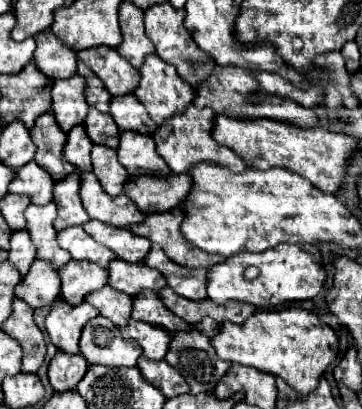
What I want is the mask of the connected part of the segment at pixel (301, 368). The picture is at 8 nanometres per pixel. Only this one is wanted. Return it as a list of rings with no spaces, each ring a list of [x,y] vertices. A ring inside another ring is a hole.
[[[296,307],[282,311],[258,311],[242,325],[226,321],[220,325],[220,333],[212,339],[212,345],[224,361],[242,363],[280,377],[298,393],[314,391],[318,387],[318,379],[338,355],[336,333],[322,323],[318,315]]]

